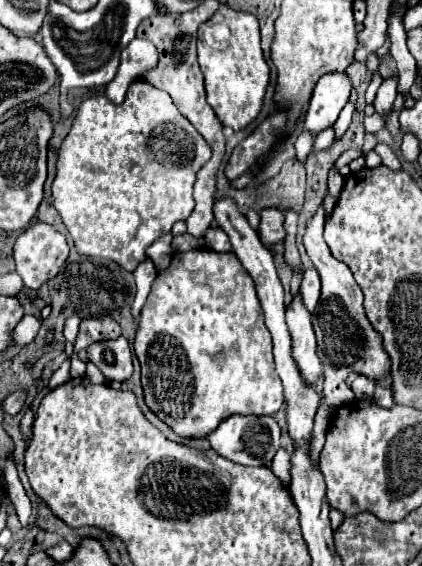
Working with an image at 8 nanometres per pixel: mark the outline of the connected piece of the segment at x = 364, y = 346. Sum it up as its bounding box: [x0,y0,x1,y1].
[304,208,390,461]

